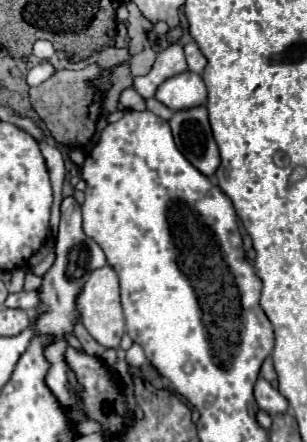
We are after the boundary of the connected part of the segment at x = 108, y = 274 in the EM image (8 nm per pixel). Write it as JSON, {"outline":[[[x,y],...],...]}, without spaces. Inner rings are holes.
{"outline":[[[110,266],[98,268],[90,274],[90,278],[82,286],[80,294],[76,296],[76,310],[78,310],[82,324],[86,326],[86,330],[98,344],[102,344],[104,348],[120,346],[120,338],[124,334],[124,314],[122,314],[122,306],[120,306],[118,276]]]}

